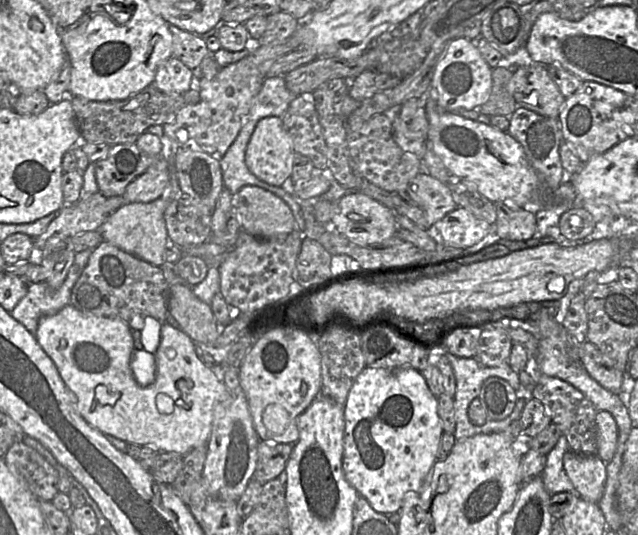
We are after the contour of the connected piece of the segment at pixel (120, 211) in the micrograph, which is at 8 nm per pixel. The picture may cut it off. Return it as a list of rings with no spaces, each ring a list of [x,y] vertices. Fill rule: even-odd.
[[[171,166],[169,183],[158,199],[149,203],[128,203],[118,208],[98,229],[99,233],[104,241],[154,266],[161,267],[165,262],[165,250],[169,243],[164,212],[173,201],[180,199],[181,196],[178,178]]]

